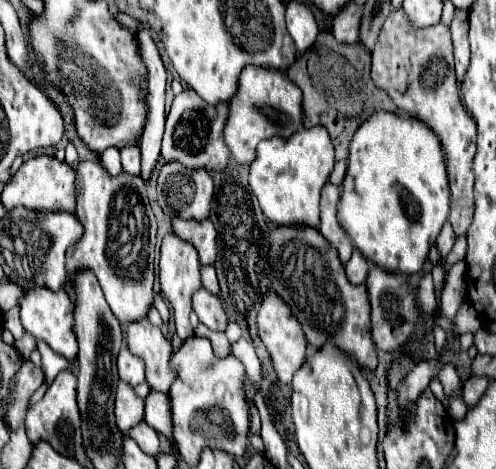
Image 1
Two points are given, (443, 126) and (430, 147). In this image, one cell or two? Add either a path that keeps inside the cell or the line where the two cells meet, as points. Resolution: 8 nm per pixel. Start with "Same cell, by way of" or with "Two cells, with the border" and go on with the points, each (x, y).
Two cells, with the border (401, 113), (426, 123), (435, 132), (435, 135), (438, 135), (442, 150), (444, 151), (444, 158), (446, 158), (445, 163), (451, 194), (448, 220)

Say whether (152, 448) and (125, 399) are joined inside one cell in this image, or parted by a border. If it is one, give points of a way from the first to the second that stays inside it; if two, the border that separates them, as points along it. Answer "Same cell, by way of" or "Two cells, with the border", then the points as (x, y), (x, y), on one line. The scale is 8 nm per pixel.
Two cells, with the border (127, 435), (128, 432), (133, 427), (135, 427), (135, 425), (138, 425), (139, 423), (141, 423), (141, 421), (144, 420)

